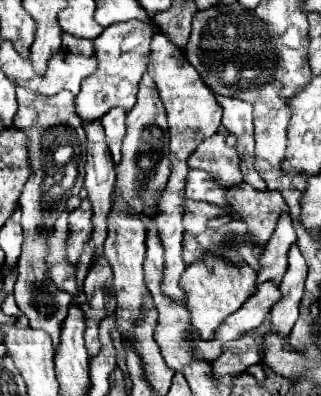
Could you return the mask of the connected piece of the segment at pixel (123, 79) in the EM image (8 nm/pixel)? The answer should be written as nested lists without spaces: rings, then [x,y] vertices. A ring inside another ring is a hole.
[[[126,21],[110,25],[102,31],[98,39],[94,39],[94,55],[98,59],[98,69],[90,77],[82,81],[82,91],[76,95],[76,115],[84,121],[98,121],[112,107],[122,107],[130,111],[136,105],[138,83],[150,61],[150,41],[154,35],[154,27],[142,21]]]

